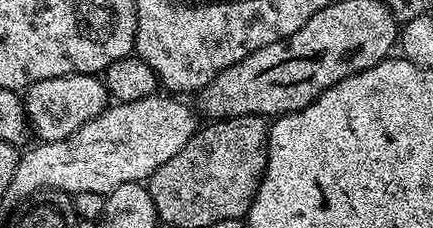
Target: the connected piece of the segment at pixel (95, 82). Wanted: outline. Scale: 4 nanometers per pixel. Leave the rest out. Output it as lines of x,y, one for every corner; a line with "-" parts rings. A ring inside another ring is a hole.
65,75
36,81
25,88
24,102
31,132
41,142
51,143
64,141
88,121
102,114
108,106
108,96
106,86
98,75

